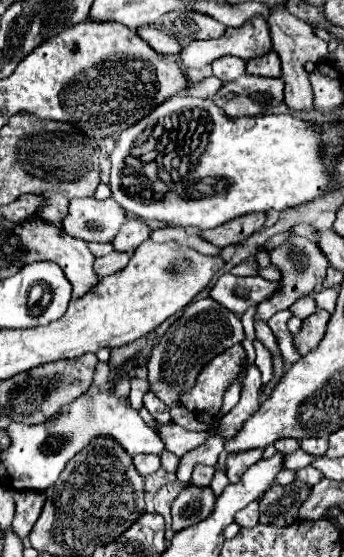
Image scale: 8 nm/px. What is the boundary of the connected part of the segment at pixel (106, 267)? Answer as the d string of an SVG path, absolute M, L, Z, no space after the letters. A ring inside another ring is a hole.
M114 250L114 252L110 252L108 256L96 258L94 270L96 270L96 274L98 274L100 278L104 278L104 276L110 276L110 274L122 270L122 268L128 264L128 260L130 260L130 254L128 254L128 252L116 252L116 250Z

